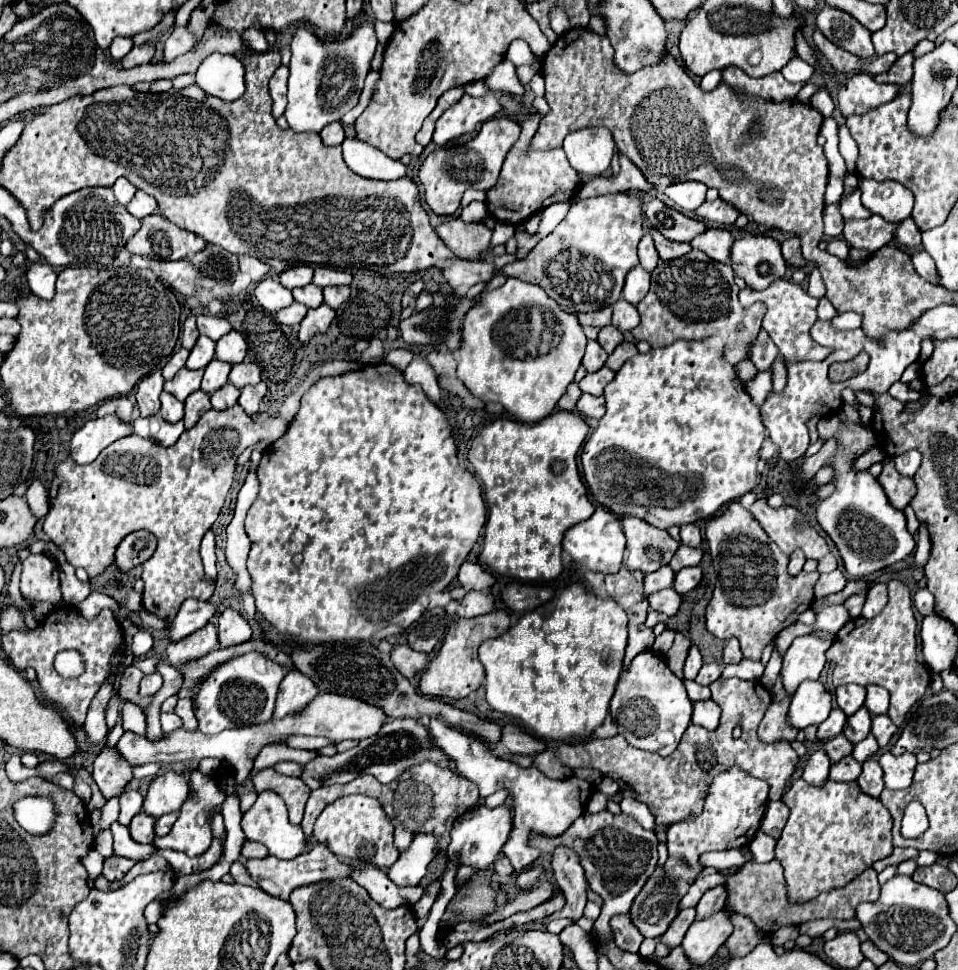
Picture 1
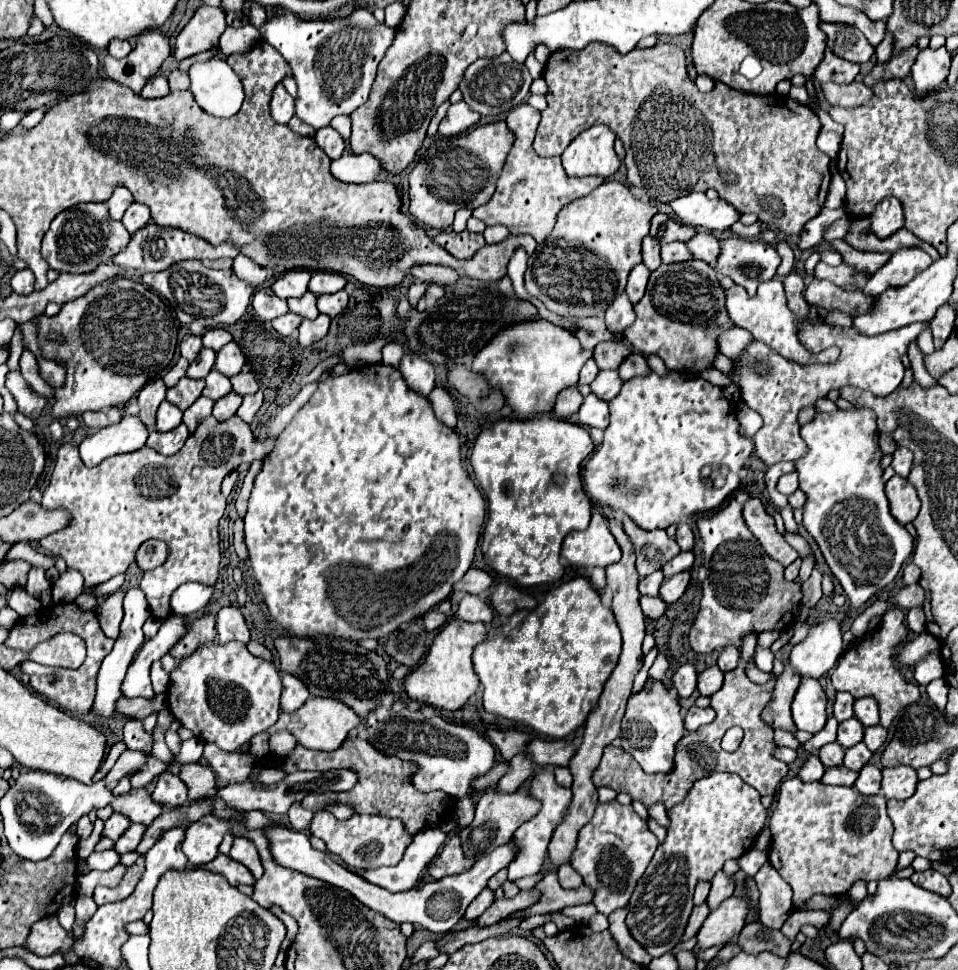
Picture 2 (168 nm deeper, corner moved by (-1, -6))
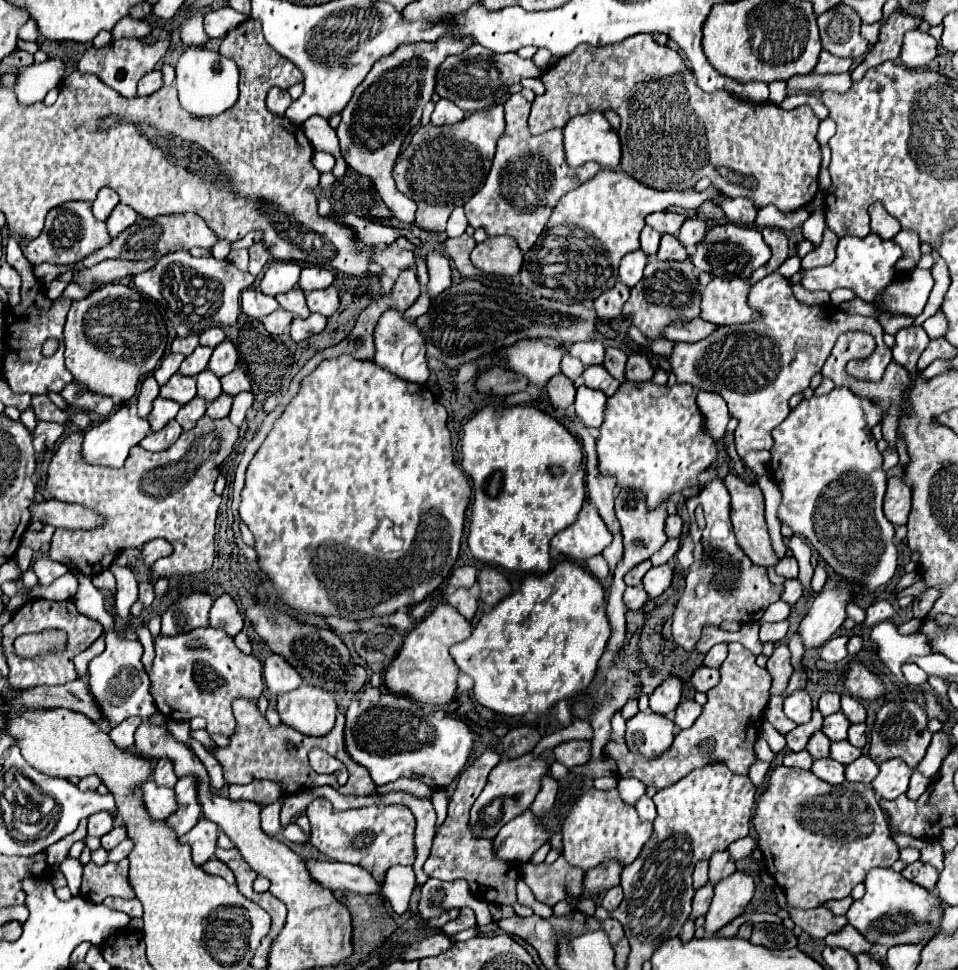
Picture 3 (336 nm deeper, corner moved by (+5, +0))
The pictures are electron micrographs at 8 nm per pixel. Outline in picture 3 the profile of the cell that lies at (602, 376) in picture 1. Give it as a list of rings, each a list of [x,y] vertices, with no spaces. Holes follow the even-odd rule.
[[[603,366],[585,368],[583,378],[585,378],[585,386],[589,386],[593,390],[601,390],[607,398],[613,396],[619,388],[619,382],[615,382],[615,378],[611,378],[611,374],[607,374],[607,370]]]

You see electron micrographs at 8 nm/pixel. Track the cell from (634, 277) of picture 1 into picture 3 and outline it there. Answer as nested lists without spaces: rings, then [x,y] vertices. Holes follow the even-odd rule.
[[[643,250],[637,252],[629,252],[623,256],[621,260],[621,268],[619,268],[619,278],[631,288],[639,282],[639,278],[643,278],[643,268],[647,264],[649,256]]]

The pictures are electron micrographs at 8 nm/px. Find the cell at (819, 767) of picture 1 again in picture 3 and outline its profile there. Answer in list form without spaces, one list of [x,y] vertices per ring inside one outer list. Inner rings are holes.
[[[807,750],[791,752],[791,754],[785,754],[785,758],[783,758],[783,766],[789,766],[789,768],[809,770],[811,768],[811,762],[813,762],[813,758],[807,754]]]

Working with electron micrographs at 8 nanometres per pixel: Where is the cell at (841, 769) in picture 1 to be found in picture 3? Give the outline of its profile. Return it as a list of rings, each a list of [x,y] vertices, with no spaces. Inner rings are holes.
[[[819,758],[819,760],[813,760],[813,766],[811,766],[811,772],[815,776],[819,776],[821,780],[829,782],[829,784],[841,784],[845,780],[845,766],[831,760],[831,758]]]

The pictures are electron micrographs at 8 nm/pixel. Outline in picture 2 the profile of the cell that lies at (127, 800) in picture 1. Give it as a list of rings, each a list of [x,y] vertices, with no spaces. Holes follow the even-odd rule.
[[[119,812],[111,814],[109,820],[105,820],[105,828],[103,828],[103,834],[111,840],[119,840],[121,834],[131,826],[131,820]]]

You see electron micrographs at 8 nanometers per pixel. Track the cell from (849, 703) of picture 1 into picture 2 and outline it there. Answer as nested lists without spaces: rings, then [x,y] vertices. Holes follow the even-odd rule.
[[[849,692],[837,694],[837,700],[835,700],[835,704],[833,704],[833,716],[835,716],[839,722],[853,718],[853,702],[855,702],[855,698],[853,698]]]

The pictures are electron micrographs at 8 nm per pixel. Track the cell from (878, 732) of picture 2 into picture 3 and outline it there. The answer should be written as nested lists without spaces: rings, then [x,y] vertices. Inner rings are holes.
[[[851,724],[847,740],[849,740],[853,746],[863,748],[865,742],[867,742],[867,736],[865,736],[865,724]]]

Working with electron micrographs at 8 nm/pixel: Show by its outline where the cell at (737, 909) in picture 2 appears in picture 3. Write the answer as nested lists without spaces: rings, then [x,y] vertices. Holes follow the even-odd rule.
[[[737,870],[729,878],[717,882],[711,908],[705,914],[705,936],[713,936],[733,918],[743,914],[753,894],[755,894],[755,880],[745,870]]]

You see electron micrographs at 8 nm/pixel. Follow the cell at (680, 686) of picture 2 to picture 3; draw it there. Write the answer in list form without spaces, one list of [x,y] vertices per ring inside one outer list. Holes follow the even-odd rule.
[[[669,676],[649,698],[649,708],[655,714],[667,716],[671,714],[681,700],[681,680],[675,676]]]

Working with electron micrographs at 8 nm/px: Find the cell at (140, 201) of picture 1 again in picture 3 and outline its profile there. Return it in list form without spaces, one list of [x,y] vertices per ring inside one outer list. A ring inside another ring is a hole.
[[[117,204],[111,212],[111,218],[107,218],[107,232],[109,236],[117,236],[121,230],[129,228],[133,222],[135,222],[137,214],[135,210],[131,210],[129,206],[123,206],[123,204]]]

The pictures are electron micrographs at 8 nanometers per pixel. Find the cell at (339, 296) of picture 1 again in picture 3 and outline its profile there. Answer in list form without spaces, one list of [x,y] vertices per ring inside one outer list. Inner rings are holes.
[[[333,286],[309,292],[307,294],[307,306],[309,306],[311,312],[331,316],[339,308],[339,294],[337,294],[337,290]]]

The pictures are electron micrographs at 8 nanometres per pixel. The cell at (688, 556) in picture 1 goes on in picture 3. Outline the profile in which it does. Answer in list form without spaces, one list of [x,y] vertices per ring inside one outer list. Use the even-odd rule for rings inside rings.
[[[673,538],[673,540],[667,540],[653,556],[651,556],[651,562],[653,562],[653,566],[659,566],[659,564],[665,564],[665,562],[669,562],[675,554],[677,554],[677,550],[679,550],[679,538]]]

